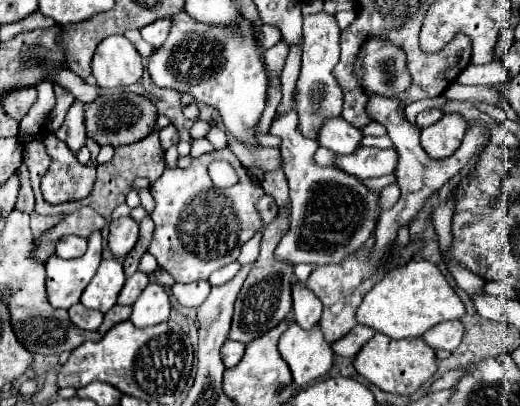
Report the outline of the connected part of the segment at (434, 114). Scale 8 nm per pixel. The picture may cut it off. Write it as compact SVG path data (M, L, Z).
M425 109L425 111L421 111L421 113L417 115L417 125L423 129L423 127L427 127L427 125L439 121L441 115L443 115L441 109Z

